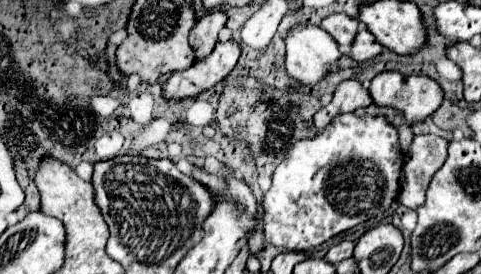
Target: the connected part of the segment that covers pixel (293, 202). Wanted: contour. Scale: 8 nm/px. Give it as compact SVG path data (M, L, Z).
M336 115L314 139L294 143L274 171L272 187L262 201L266 241L288 251L308 251L358 223L386 213L396 201L402 167L404 153L398 131L382 115Z

